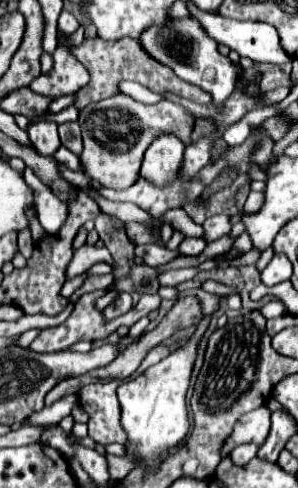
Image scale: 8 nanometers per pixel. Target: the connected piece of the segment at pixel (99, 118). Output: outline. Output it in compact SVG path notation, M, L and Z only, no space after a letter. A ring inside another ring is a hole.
M115 95L97 103L89 103L81 115L79 125L83 131L83 153L81 161L85 165L85 173L99 181L109 189L127 189L139 179L139 167L143 161L143 153L151 145L151 141L163 133L177 135L185 145L191 145L191 131L195 127L195 117L177 103L167 99L145 105L135 101L129 95Z

